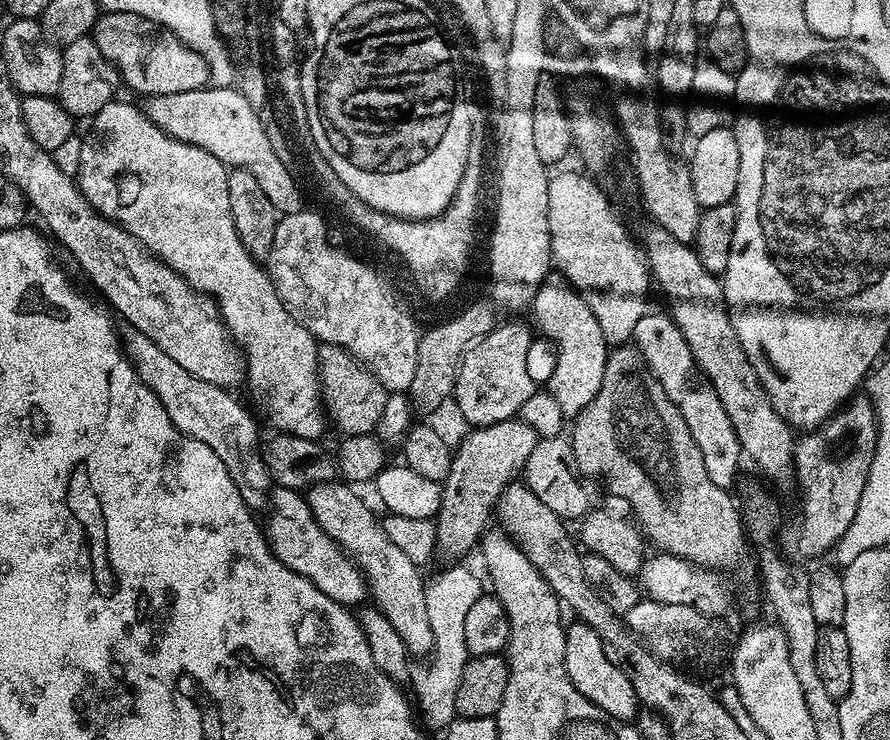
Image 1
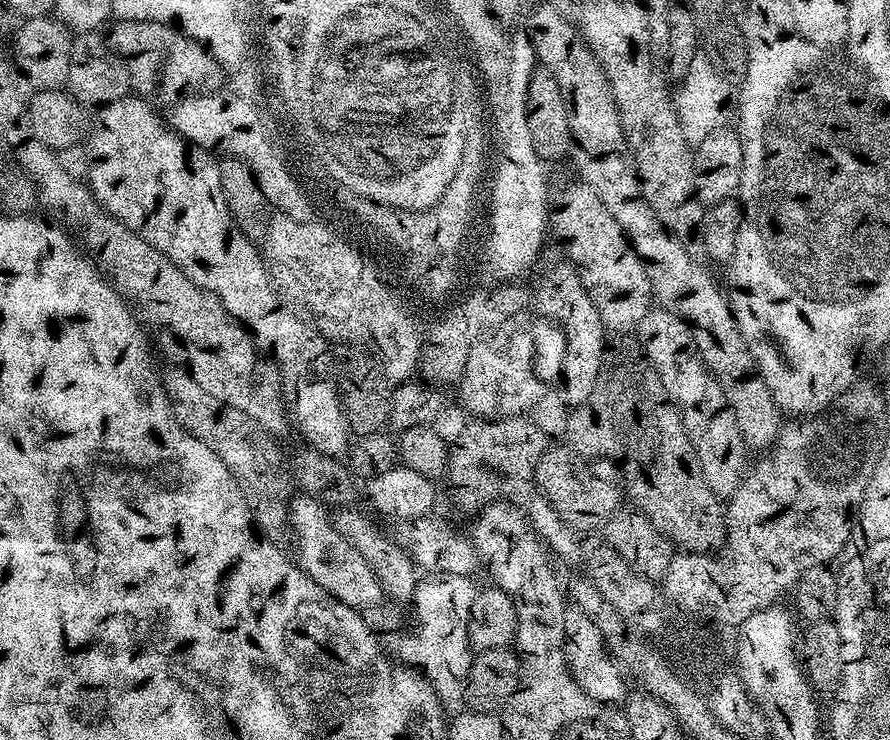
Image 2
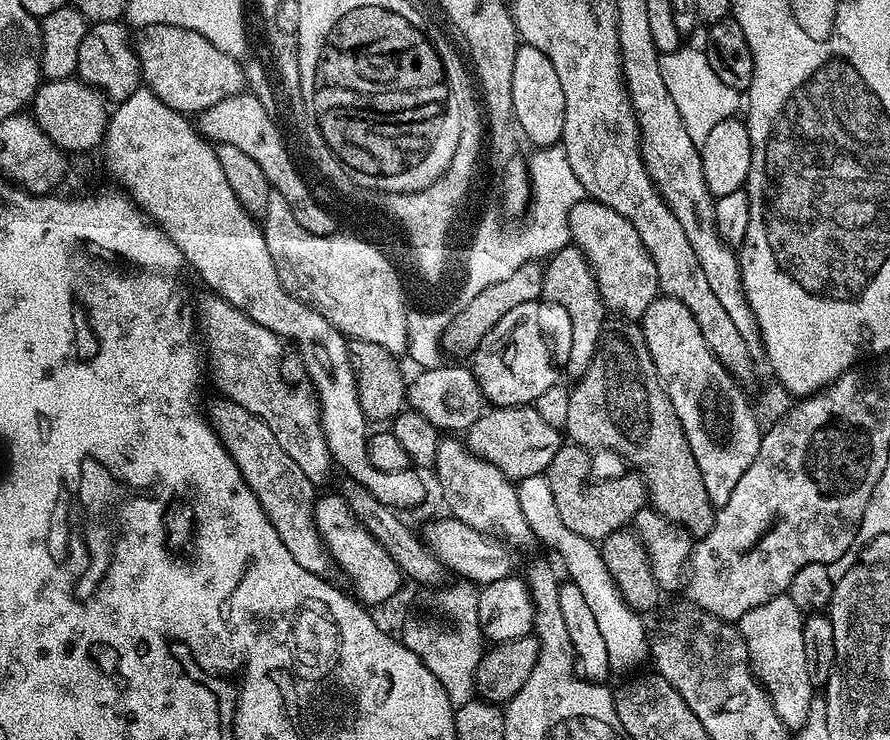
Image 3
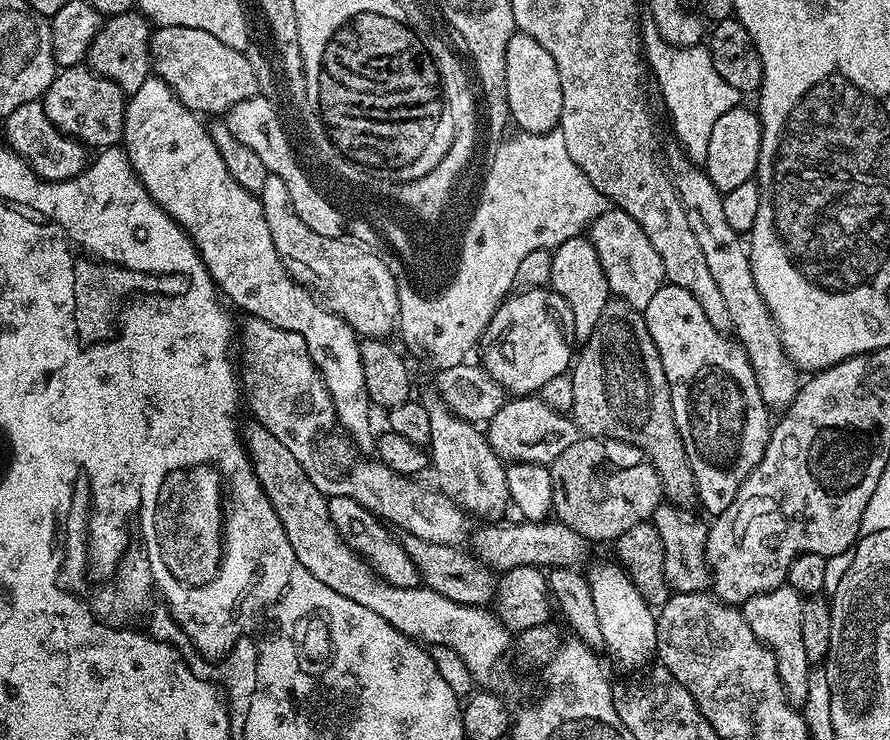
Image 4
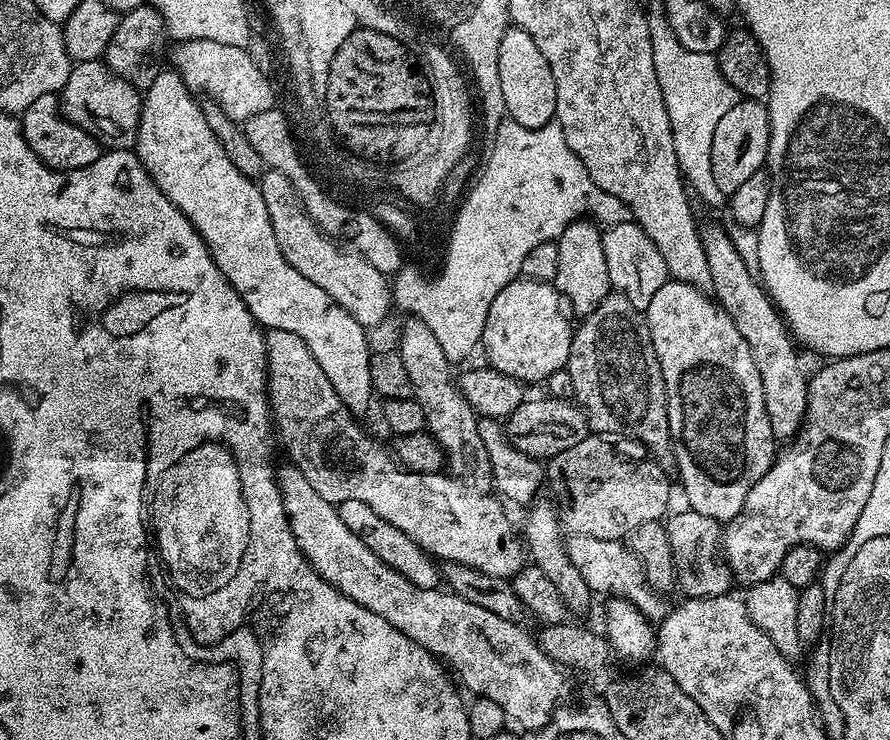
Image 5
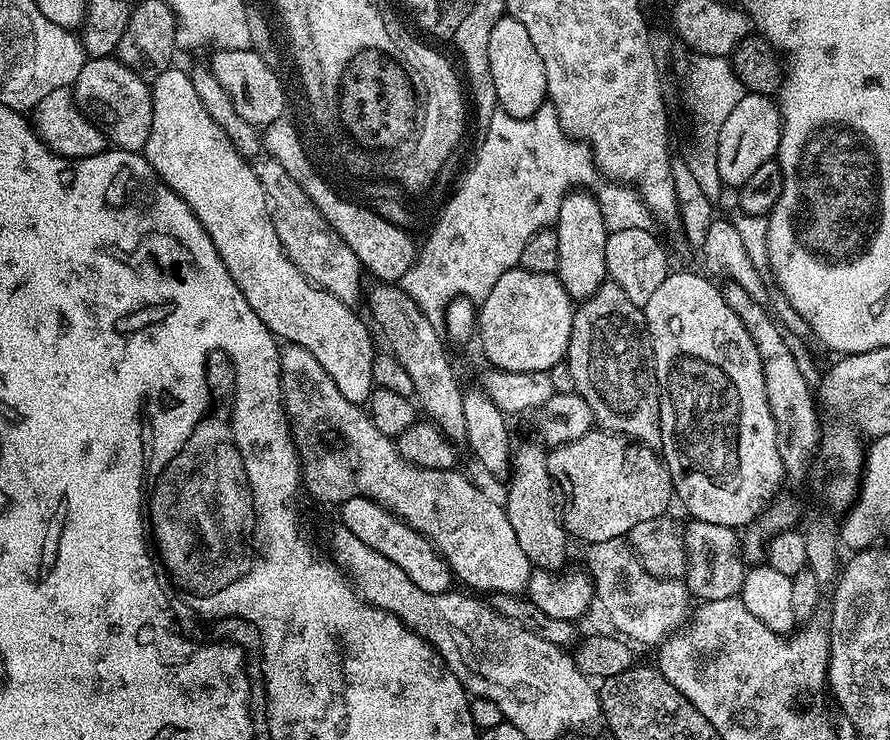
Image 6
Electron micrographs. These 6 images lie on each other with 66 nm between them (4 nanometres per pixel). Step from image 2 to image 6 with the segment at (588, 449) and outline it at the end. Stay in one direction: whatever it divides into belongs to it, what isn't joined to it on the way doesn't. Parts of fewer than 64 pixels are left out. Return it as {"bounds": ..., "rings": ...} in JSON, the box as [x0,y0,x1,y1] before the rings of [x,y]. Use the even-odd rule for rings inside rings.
{"bounds":[566,278,662,450],"rings":[[[611,278],[605,280],[590,298],[579,301],[572,314],[572,329],[568,343],[566,363],[574,377],[575,393],[585,399],[593,414],[595,423],[603,431],[626,436],[633,442],[639,442],[653,450],[659,449],[662,430],[660,429],[660,397],[662,385],[658,379],[656,362],[652,359],[652,335],[648,332],[648,323],[644,309],[626,298],[626,290],[615,284]]]}

